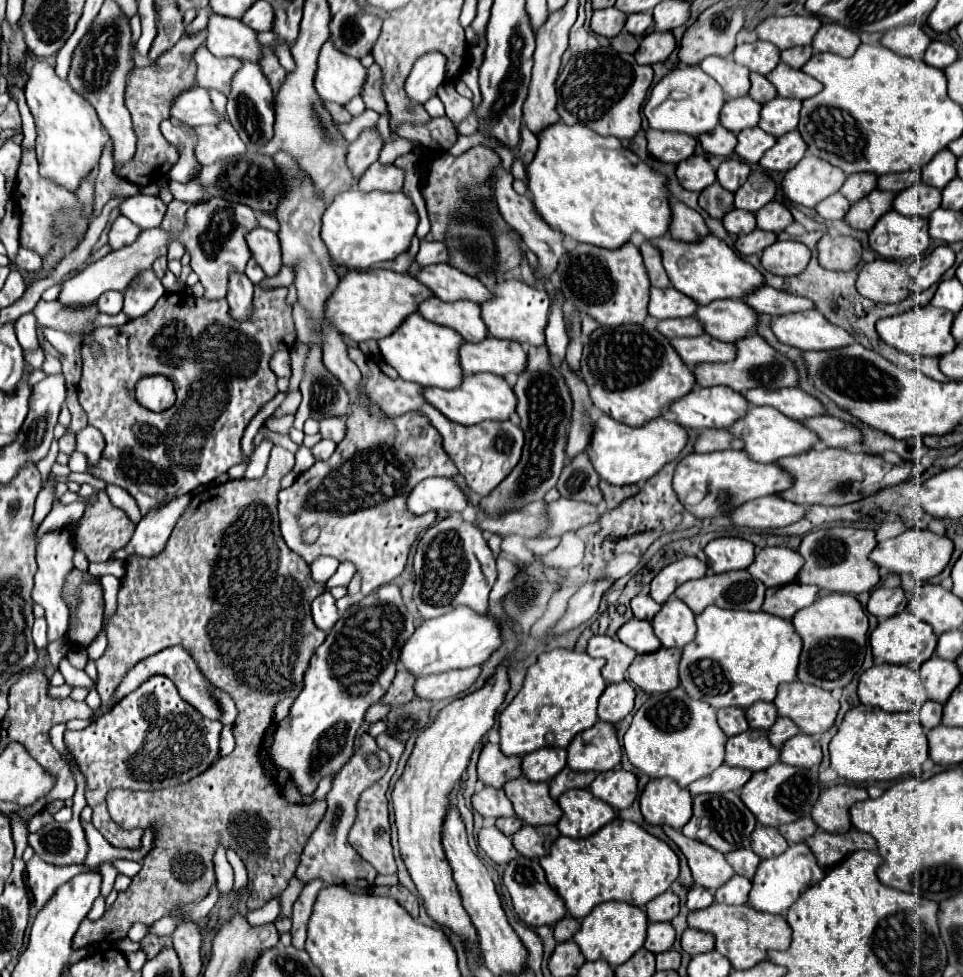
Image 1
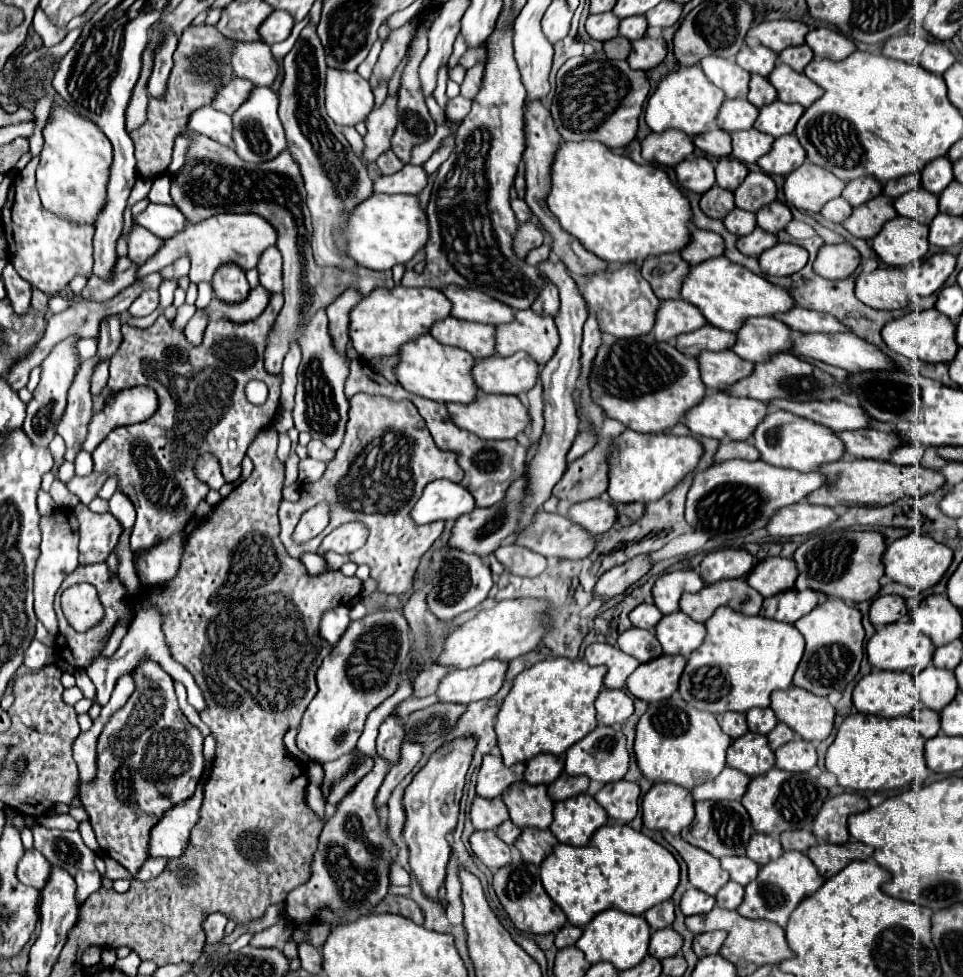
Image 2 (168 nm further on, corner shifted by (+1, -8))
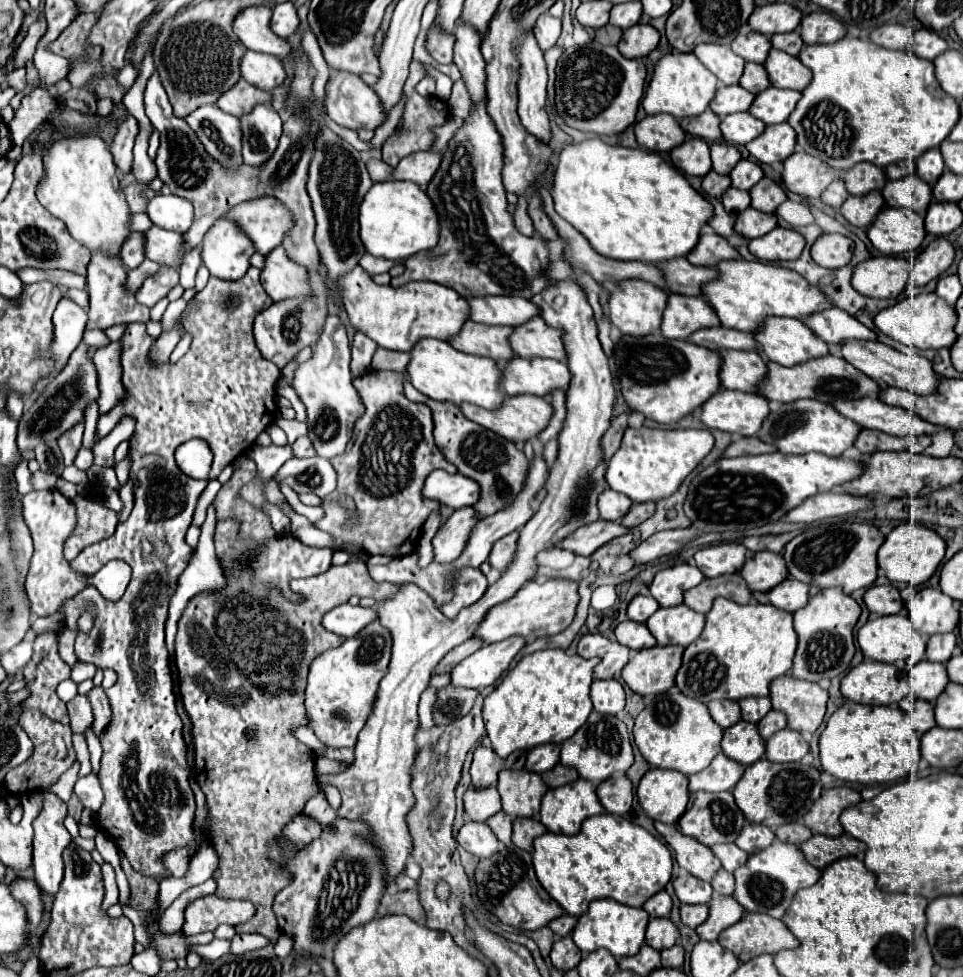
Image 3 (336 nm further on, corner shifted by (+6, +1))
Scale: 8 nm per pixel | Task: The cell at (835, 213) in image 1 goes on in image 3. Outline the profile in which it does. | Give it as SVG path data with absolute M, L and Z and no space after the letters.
M840 177L838 181L834 181L832 185L826 187L826 191L822 193L822 201L824 201L826 205L838 209L838 207L848 199L848 195L850 195L850 193L846 191L846 183L844 183L844 179Z

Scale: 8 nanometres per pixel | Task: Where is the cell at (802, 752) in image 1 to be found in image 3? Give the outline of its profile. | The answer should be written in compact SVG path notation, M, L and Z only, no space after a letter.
M782 729L766 741L766 757L774 763L800 761L808 753L808 743L794 729Z

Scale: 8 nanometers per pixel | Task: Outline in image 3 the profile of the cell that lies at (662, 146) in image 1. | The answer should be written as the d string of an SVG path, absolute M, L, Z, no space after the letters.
M646 115L640 123L634 125L636 141L648 151L670 151L684 141L684 131L678 121L670 115Z

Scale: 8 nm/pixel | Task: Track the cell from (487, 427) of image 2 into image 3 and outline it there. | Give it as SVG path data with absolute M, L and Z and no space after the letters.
M534 395L506 397L506 401L502 403L502 407L496 409L496 411L482 409L482 407L470 405L470 403L462 403L460 409L462 409L462 413L464 413L470 421L474 421L474 423L478 423L478 425L482 425L482 427L486 427L486 429L490 429L490 431L494 431L494 433L498 433L500 437L504 437L504 439L508 439L508 441L514 441L516 445L518 445L518 443L526 443L526 441L538 437L538 433L540 433L542 429L546 429L548 421L550 421L550 417L552 417L552 411L554 411L552 405L550 405L546 399L534 397Z

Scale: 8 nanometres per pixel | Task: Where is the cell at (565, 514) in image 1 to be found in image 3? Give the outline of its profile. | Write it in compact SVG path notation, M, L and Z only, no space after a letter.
M606 489L598 499L600 517L606 521L620 521L630 507L632 507L632 501L626 495L612 489Z

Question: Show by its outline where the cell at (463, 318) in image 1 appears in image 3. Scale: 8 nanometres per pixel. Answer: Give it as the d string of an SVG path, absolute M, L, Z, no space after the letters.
M466 321L460 335L450 339L450 345L470 355L490 357L494 361L506 363L510 361L510 357L514 357L514 351L510 349L508 343L512 331L514 331L512 327L490 327L490 325Z

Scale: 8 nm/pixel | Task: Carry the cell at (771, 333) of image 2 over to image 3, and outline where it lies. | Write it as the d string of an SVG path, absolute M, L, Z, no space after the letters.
M770 317L766 319L762 331L754 333L754 337L760 343L760 355L784 367L828 355L828 345L800 319Z

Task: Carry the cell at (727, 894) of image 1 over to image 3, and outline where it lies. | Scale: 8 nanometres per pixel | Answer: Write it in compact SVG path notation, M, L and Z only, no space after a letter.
M720 869L720 871L714 875L714 879L710 881L710 885L712 885L712 889L714 889L716 893L732 895L732 893L734 893L734 875L732 875L730 871L726 871L726 869Z

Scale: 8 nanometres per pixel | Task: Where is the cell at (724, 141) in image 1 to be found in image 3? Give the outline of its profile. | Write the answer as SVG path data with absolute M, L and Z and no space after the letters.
M706 109L698 117L682 119L680 125L692 137L700 137L700 139L706 139L706 141L720 141L722 139L722 133L720 133L720 127L718 127L720 117L716 113L712 113L712 109Z

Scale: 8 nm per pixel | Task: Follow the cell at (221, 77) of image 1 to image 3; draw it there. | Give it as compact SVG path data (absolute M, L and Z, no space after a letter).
M240 79L230 91L226 91L220 99L218 99L218 107L224 113L236 115L240 117L242 113L250 113L250 109L258 103L272 103L272 93L260 91L256 87L252 87L250 83L246 83L244 79Z

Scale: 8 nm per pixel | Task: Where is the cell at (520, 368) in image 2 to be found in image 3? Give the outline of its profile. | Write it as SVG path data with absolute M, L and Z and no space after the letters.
M514 357L502 367L502 389L512 395L548 397L552 391L568 391L572 373L564 361Z

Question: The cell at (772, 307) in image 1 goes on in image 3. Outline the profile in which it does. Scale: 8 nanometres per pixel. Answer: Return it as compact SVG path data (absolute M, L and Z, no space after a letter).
M838 307L814 313L812 317L804 319L804 323L828 345L840 345L842 341L850 339L860 339L860 341L876 339L876 333L872 329L864 327L858 319L850 317L846 311Z

